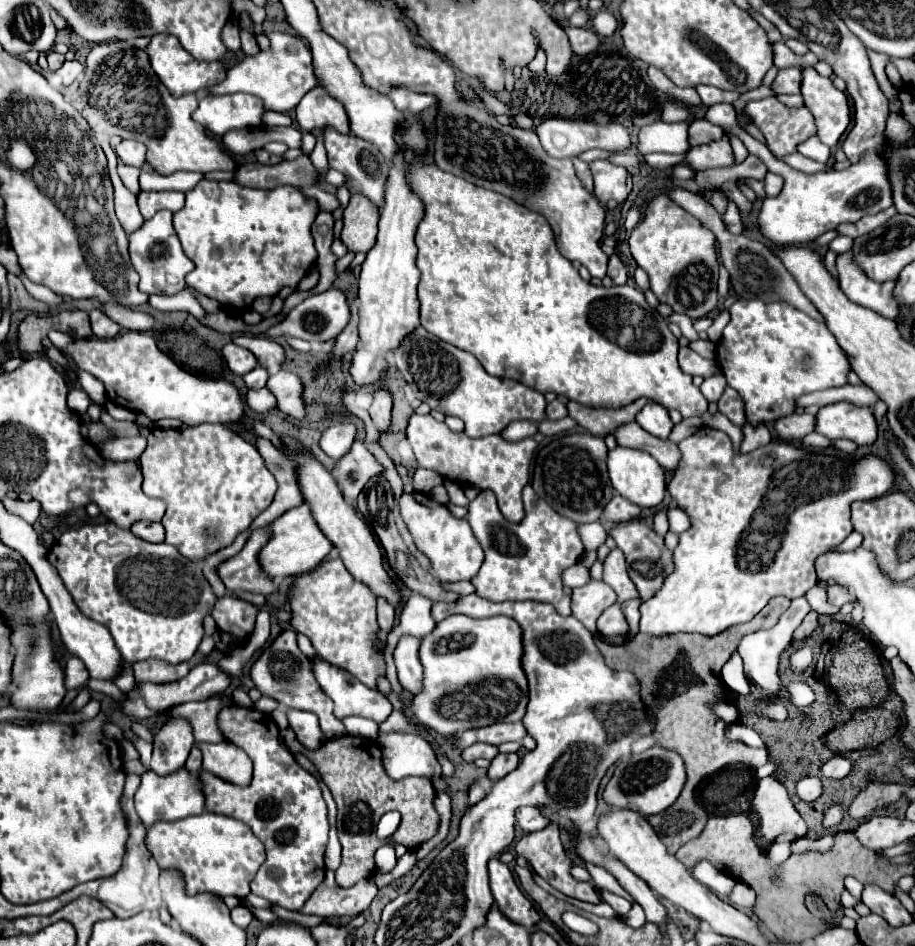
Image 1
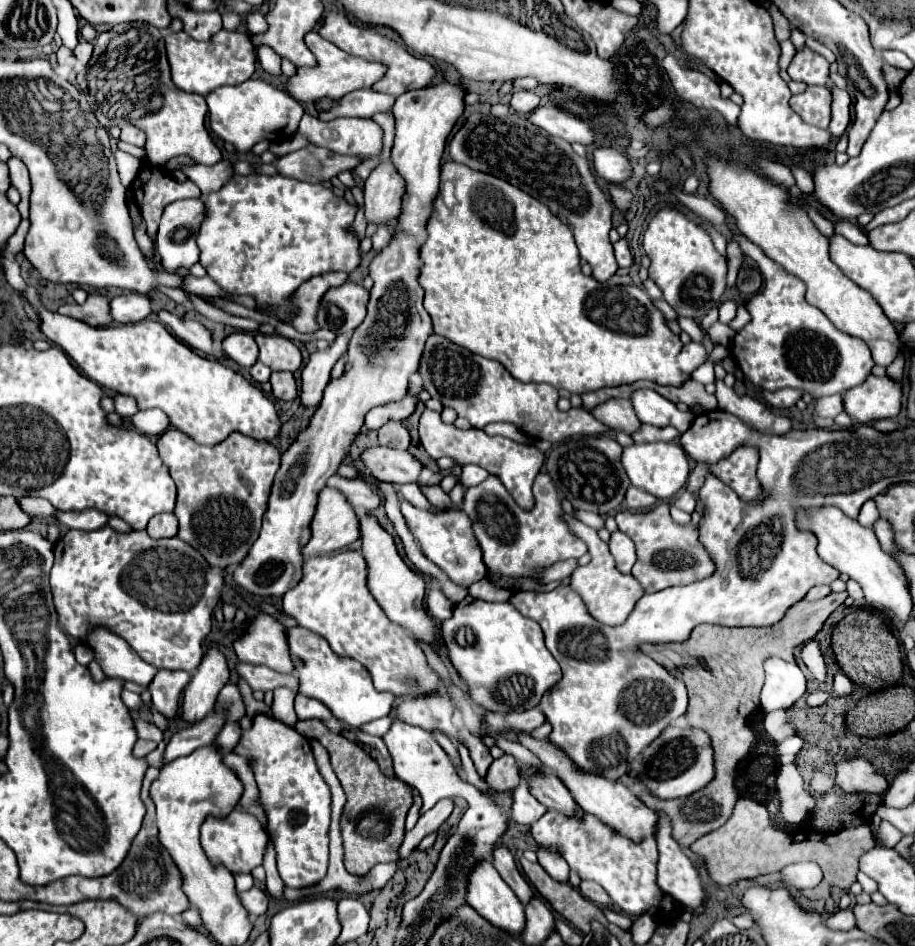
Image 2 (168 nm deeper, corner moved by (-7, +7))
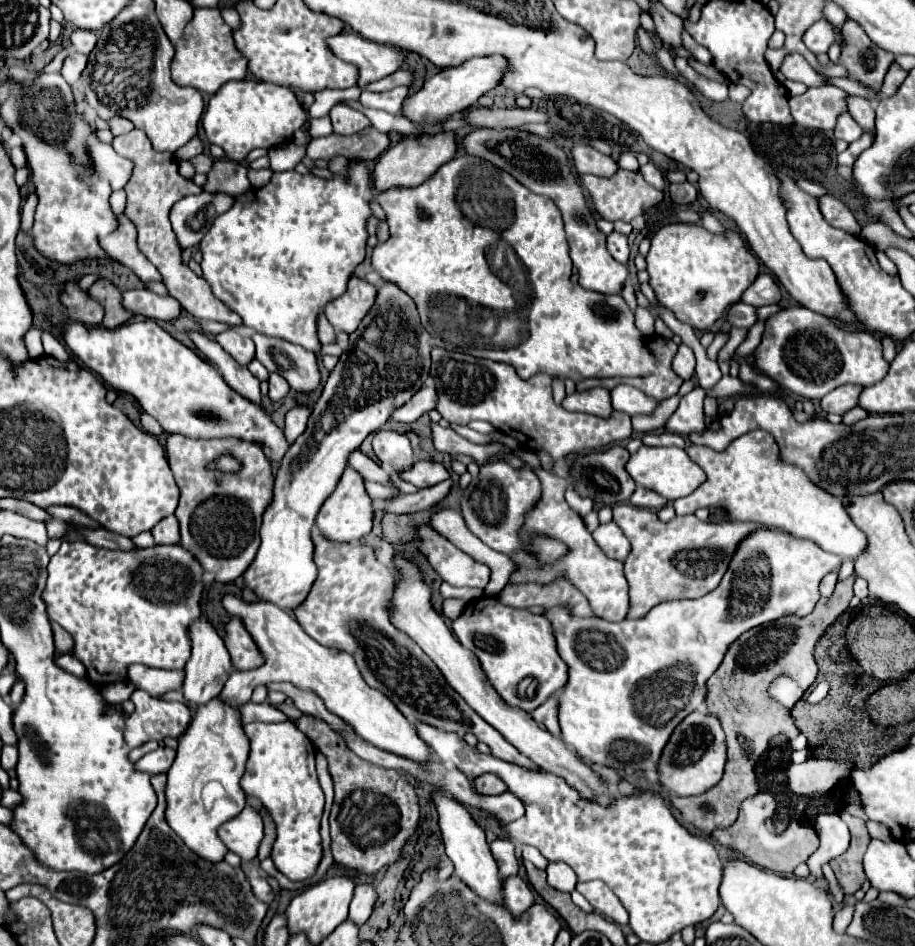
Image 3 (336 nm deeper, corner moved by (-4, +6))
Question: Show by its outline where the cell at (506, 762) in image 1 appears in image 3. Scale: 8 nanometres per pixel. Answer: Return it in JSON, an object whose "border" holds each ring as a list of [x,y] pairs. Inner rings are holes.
{"border":[[[482,774],[474,780],[474,784],[476,784],[478,794],[502,794],[508,790],[506,784],[494,774]]]}

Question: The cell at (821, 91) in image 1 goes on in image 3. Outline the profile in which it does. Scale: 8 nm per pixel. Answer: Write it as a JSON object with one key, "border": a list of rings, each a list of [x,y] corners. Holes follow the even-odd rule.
{"border":[[[846,112],[846,114],[842,114],[842,116],[838,118],[838,124],[836,124],[836,128],[834,128],[834,136],[840,138],[840,140],[846,140],[846,142],[850,144],[850,142],[854,142],[854,140],[858,140],[858,138],[862,136],[862,128],[860,128],[858,122]]]}

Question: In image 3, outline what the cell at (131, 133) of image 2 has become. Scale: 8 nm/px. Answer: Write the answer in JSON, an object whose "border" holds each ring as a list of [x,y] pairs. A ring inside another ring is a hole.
{"border":[[[114,116],[114,118],[110,118],[110,120],[108,120],[108,124],[110,124],[110,132],[112,132],[114,136],[126,134],[126,132],[130,132],[130,130],[134,128],[134,124],[130,124],[130,120],[126,120],[126,118],[120,118],[120,116]]]}

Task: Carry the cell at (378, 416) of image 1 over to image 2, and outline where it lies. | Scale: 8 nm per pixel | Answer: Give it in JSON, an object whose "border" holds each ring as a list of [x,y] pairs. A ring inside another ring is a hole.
{"border":[[[387,421],[379,429],[379,443],[385,447],[395,447],[395,449],[407,449],[409,447],[409,431],[403,427],[399,421]]]}

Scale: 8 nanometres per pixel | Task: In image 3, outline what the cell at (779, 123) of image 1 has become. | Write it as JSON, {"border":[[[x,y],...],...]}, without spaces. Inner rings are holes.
{"border":[[[836,86],[808,88],[808,92],[790,98],[790,110],[796,124],[818,130],[832,130],[842,112],[848,112],[848,92]]]}

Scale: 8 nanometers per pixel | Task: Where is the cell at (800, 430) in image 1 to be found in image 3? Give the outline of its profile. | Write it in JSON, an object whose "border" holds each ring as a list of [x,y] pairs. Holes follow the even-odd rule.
{"border":[[[844,384],[836,390],[832,390],[830,394],[826,394],[822,400],[820,400],[820,408],[822,412],[830,414],[844,414],[852,408],[858,406],[858,398],[860,398],[860,392],[864,390],[864,386],[858,386],[858,384]]]}

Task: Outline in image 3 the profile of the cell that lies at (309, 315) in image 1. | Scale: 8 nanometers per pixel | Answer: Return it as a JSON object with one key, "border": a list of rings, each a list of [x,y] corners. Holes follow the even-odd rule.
{"border":[[[352,276],[346,294],[342,294],[338,300],[332,300],[326,306],[326,318],[334,328],[350,334],[360,326],[362,318],[374,306],[376,294],[378,294],[376,286]]]}

